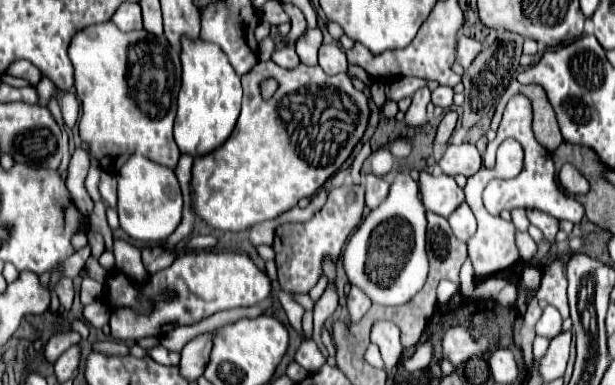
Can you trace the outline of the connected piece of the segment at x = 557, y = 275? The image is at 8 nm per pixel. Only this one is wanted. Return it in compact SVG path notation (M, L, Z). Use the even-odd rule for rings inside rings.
M554 259L542 273L540 287L536 289L536 299L546 299L550 305L558 305L562 319L568 317L568 299L566 299L566 273L564 261Z

